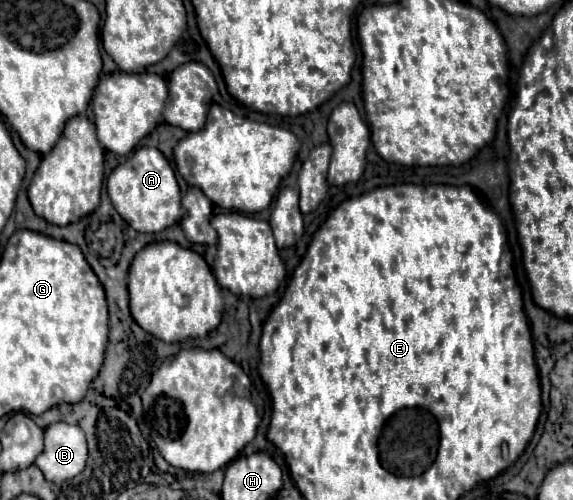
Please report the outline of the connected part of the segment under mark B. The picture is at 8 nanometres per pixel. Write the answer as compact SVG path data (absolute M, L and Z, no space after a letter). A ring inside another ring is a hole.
M55 422L44 430L44 450L35 464L47 480L63 482L77 476L87 462L87 440L79 426Z

